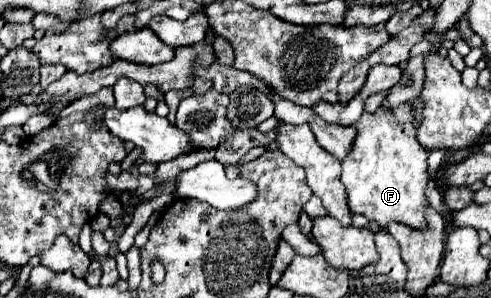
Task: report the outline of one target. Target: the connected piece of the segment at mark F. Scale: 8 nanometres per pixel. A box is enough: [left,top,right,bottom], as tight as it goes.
[341,101,429,231]

